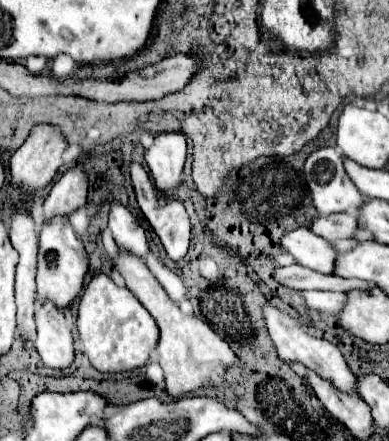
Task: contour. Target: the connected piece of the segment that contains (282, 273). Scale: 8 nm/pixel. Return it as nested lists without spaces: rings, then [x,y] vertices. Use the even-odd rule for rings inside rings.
[[[289,265],[289,267],[277,267],[273,271],[273,277],[279,285],[295,291],[305,289],[323,289],[323,291],[351,291],[351,289],[371,289],[373,283],[361,281],[361,279],[343,279],[337,275],[323,275],[317,271],[311,271],[301,265]]]

